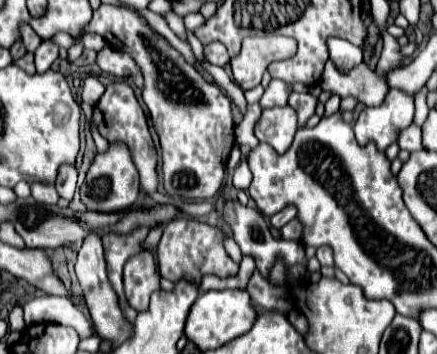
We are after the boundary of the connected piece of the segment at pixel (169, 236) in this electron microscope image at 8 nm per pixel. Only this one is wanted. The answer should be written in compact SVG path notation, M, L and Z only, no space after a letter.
M180 216L164 224L162 238L156 246L156 262L158 262L158 272L172 282L184 276L188 276L188 280L200 282L204 274L216 274L222 278L238 274L238 264L224 252L222 230L188 216Z

